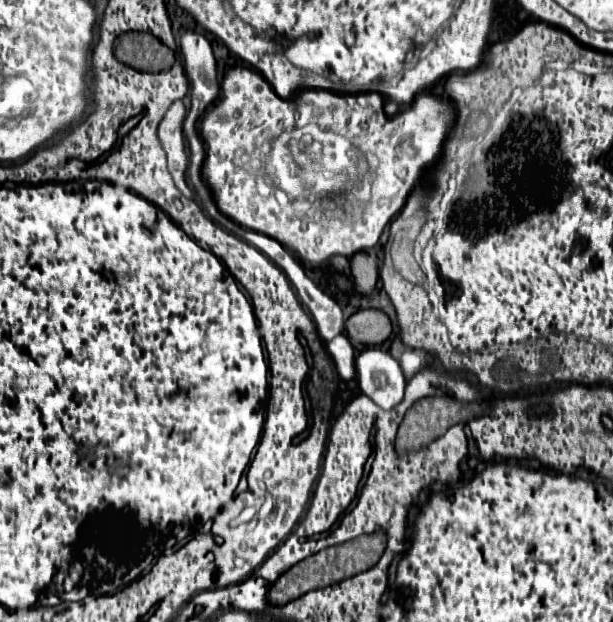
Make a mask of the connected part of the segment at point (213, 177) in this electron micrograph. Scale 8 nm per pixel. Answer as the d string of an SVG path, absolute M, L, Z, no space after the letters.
M232 68L222 80L222 96L218 98L214 108L210 108L206 112L206 116L202 118L202 138L206 142L204 178L206 178L208 186L212 188L216 204L218 204L222 214L232 218L240 226L246 226L250 230L272 236L274 240L278 240L280 244L284 244L292 252L300 254L312 266L320 266L330 256L336 256L336 254L352 256L354 252L368 250L378 242L385 226L402 210L408 196L416 188L416 184L420 184L424 170L428 170L428 166L432 166L438 160L438 156L442 152L442 144L444 144L452 124L454 124L454 110L448 104L444 104L440 98L434 98L430 94L420 94L410 106L402 108L398 114L386 116L384 98L377 92L340 94L324 89L302 89L293 98L283 99L274 92L273 88L270 88L270 83L256 70Z

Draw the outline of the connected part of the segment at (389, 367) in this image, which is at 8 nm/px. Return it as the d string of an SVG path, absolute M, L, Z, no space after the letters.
M364 350L356 358L356 376L362 392L384 410L392 410L404 396L404 372L398 360L386 350Z

